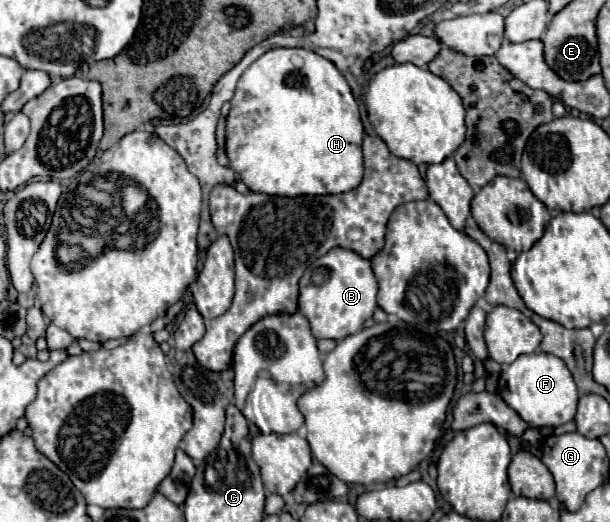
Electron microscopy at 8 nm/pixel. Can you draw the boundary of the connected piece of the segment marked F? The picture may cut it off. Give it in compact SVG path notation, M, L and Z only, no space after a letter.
M544 352L522 354L516 358L516 362L506 366L498 380L498 394L508 406L512 406L512 410L520 414L524 422L536 428L560 426L570 422L576 414L578 404L578 390L570 370L560 358Z

